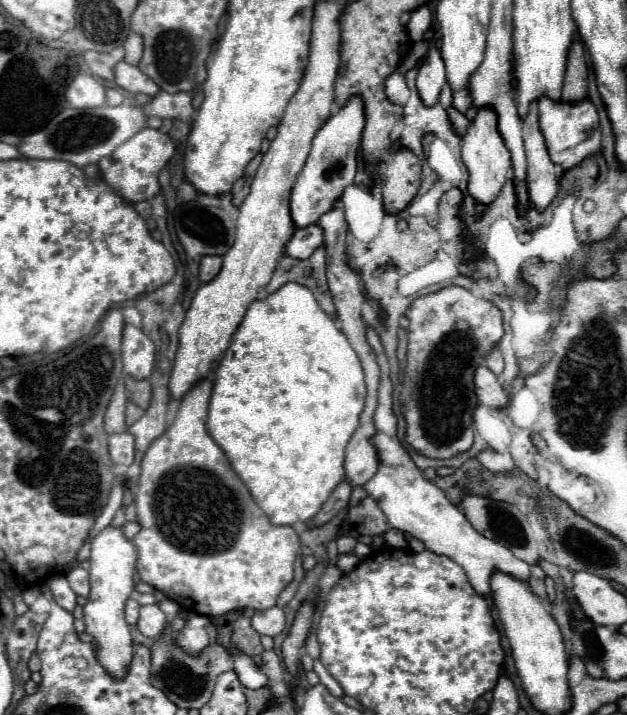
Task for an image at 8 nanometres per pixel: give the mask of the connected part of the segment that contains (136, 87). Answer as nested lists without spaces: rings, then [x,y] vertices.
[[[126,61],[116,63],[116,67],[114,67],[114,85],[118,85],[120,89],[126,89],[128,93],[156,95],[160,91],[160,87],[156,87],[156,83],[152,83],[152,79],[148,79],[138,67],[128,65]]]

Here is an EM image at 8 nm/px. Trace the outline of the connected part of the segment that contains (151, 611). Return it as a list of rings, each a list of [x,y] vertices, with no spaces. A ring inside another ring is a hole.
[[[146,605],[140,609],[140,617],[138,617],[136,627],[146,637],[158,637],[164,631],[164,623],[166,623],[166,617],[160,611],[160,607],[158,605]]]

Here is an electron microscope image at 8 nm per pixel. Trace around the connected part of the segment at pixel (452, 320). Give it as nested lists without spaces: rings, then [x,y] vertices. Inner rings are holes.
[[[444,287],[436,293],[416,297],[406,311],[410,319],[408,327],[408,365],[404,373],[404,385],[400,393],[402,415],[406,419],[406,441],[426,457],[432,459],[448,459],[466,449],[470,449],[474,439],[474,421],[472,411],[478,403],[474,393],[472,375],[478,365],[482,365],[482,357],[488,355],[504,335],[502,329],[502,313],[500,309],[470,293],[464,287]]]

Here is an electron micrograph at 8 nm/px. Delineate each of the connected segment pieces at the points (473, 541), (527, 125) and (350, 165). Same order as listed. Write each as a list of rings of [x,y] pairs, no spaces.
[[[368,325],[366,327],[366,339],[368,345],[372,347],[376,361],[380,365],[380,389],[378,389],[378,407],[374,411],[374,425],[376,425],[376,433],[370,437],[372,445],[378,451],[378,471],[376,475],[366,481],[362,487],[364,491],[378,503],[378,507],[382,509],[382,513],[386,515],[386,521],[390,527],[402,531],[402,533],[410,533],[412,537],[420,539],[428,551],[436,553],[436,555],[446,555],[452,561],[456,561],[464,571],[468,581],[472,583],[472,587],[484,595],[490,597],[490,577],[500,571],[506,573],[514,579],[520,581],[528,581],[530,577],[530,565],[518,557],[514,557],[514,553],[510,549],[506,549],[504,545],[480,535],[470,523],[468,519],[464,519],[464,515],[460,513],[460,509],[448,501],[448,497],[428,479],[424,479],[422,471],[416,467],[416,463],[412,461],[412,457],[408,455],[406,447],[400,443],[398,439],[398,419],[392,411],[392,381],[390,381],[390,365],[380,341],[380,335],[376,331],[376,327]]]
[[[532,103],[530,105],[530,111],[528,111],[528,117],[520,121],[520,133],[522,133],[522,143],[526,147],[526,153],[524,149],[524,155],[528,157],[528,197],[530,197],[530,203],[534,205],[536,211],[544,211],[552,199],[556,197],[558,193],[558,183],[562,179],[562,167],[556,167],[550,157],[548,157],[548,151],[546,151],[546,143],[544,143],[544,137],[540,133],[540,127],[538,127],[538,105]]]
[[[352,97],[336,115],[332,115],[312,141],[312,151],[300,171],[292,195],[290,195],[290,215],[294,225],[312,225],[332,209],[332,203],[344,193],[344,189],[354,181],[356,175],[356,153],[360,147],[360,137],[364,129],[364,105],[360,97]]]

